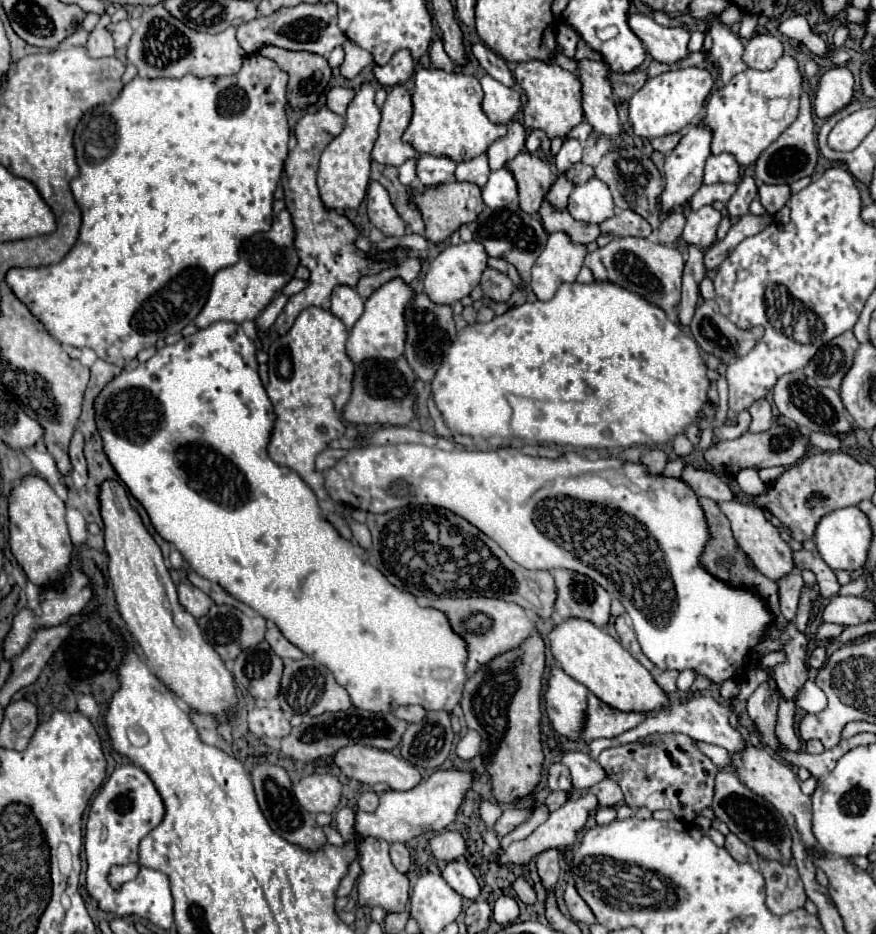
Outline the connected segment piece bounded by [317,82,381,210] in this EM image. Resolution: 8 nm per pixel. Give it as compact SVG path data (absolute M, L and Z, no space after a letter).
M371 82L361 84L357 96L347 108L343 132L325 148L319 162L317 184L321 190L321 200L327 210L351 210L359 208L367 194L369 186L369 166L371 166L371 148L377 140L377 128L381 124L381 112L373 102L375 86Z

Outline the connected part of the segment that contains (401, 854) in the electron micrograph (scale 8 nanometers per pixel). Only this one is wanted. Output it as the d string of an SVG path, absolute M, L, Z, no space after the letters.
M391 844L391 860L393 860L393 866L401 872L401 874L407 874L409 870L409 852L403 844Z

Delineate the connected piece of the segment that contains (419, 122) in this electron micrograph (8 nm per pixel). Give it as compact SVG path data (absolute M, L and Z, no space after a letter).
M421 68L415 72L413 118L403 134L403 142L411 144L419 154L445 156L453 162L465 162L487 154L489 146L507 134L507 126L493 124L483 112L483 90L475 76L447 74L443 70Z

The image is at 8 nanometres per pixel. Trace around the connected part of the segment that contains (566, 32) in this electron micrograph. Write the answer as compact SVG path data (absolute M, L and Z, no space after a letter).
M557 20L557 44L561 46L563 54L573 58L577 42L579 42L579 34L575 30L571 30L571 26L567 26L561 20Z

